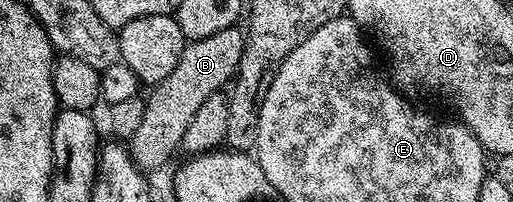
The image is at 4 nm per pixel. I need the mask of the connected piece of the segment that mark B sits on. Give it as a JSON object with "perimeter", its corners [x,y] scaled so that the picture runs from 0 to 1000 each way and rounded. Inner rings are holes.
{"perimeter":[[[454,134],[425,153],[402,193],[366,203],[339,351],[294,426],[290,460],[296,465],[285,480],[277,609],[253,683],[257,797],[273,842],[312,837],[347,757],[355,668],[363,668],[363,629],[370,629],[370,589],[378,589],[386,530],[394,530],[409,470],[431,455],[439,436],[435,421],[442,426],[458,386],[460,337],[472,292],[478,178],[474,139]]]}

